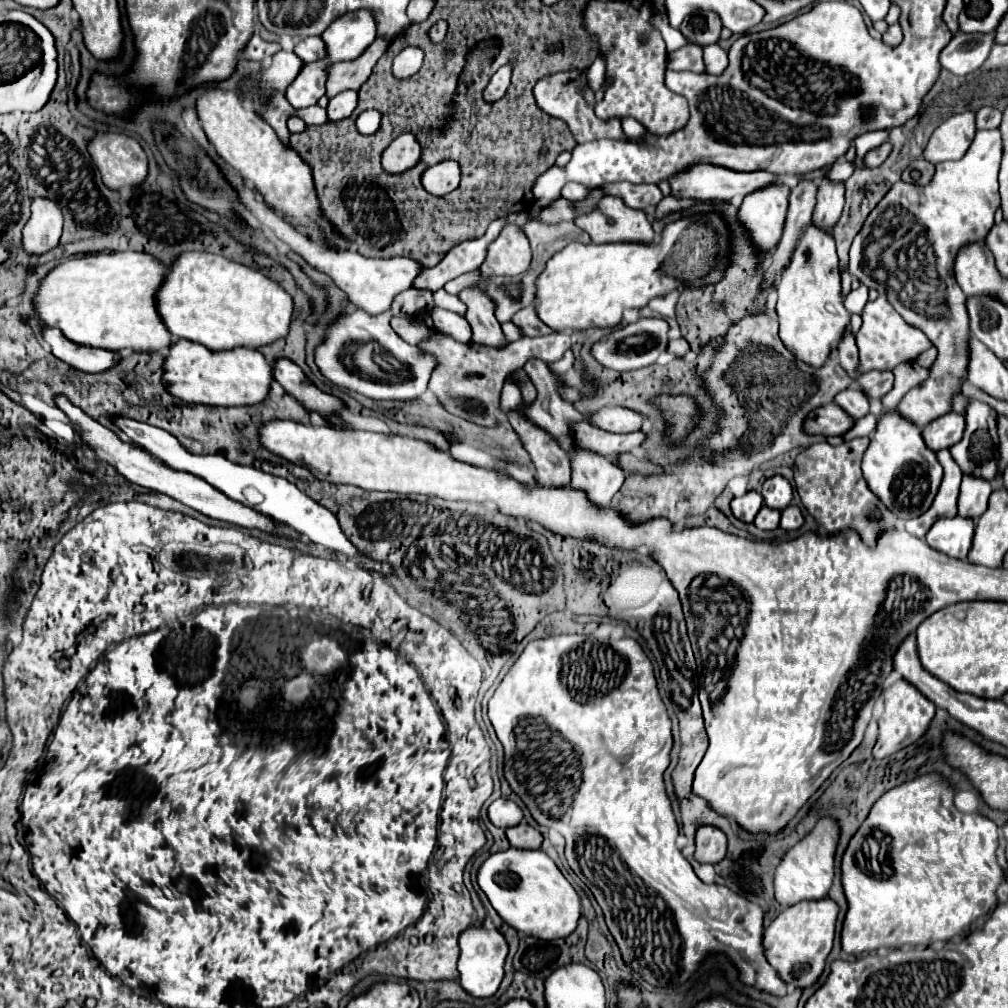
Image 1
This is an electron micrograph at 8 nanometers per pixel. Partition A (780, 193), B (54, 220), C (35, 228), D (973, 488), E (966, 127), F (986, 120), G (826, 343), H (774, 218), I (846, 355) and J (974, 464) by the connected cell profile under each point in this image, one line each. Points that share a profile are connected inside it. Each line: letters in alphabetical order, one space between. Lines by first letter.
A H
B C
D
E
F
G
I
J

